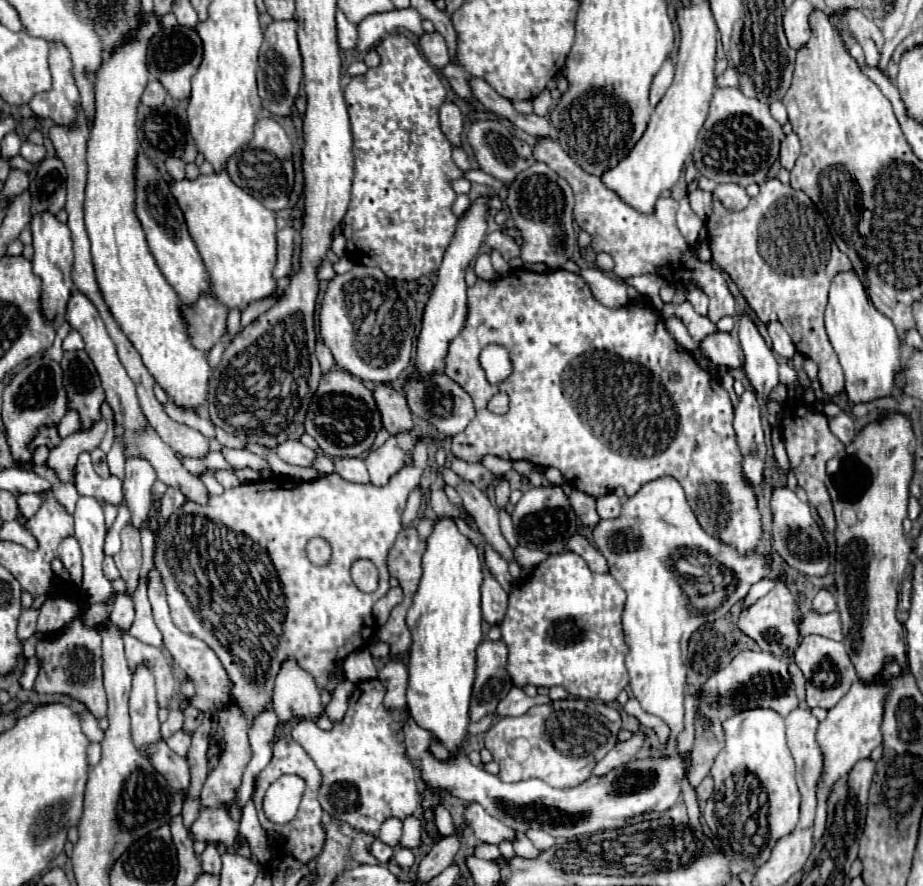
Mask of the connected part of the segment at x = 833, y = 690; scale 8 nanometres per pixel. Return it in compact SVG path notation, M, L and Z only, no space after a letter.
M824 636L802 638L794 660L806 678L806 702L810 708L816 708L816 706L820 706L824 710L832 708L850 690L850 686L858 680L856 670L844 650L844 644L828 640Z

